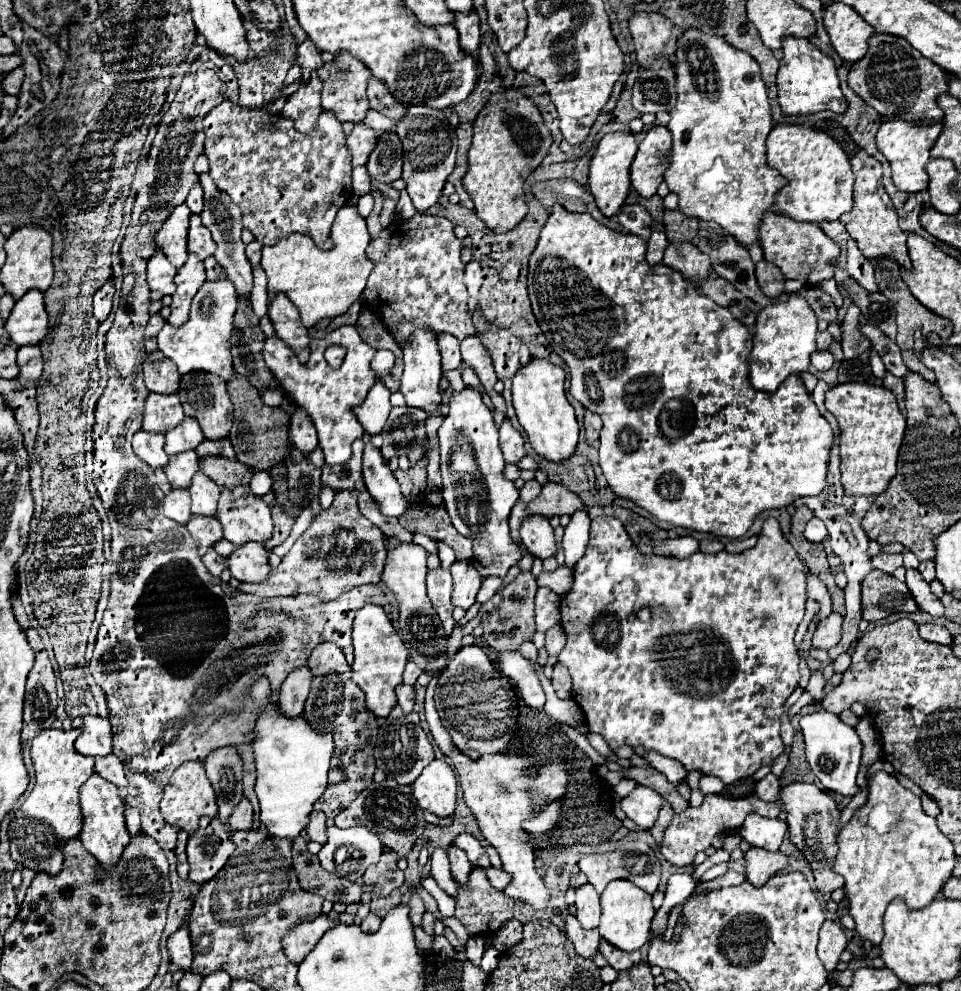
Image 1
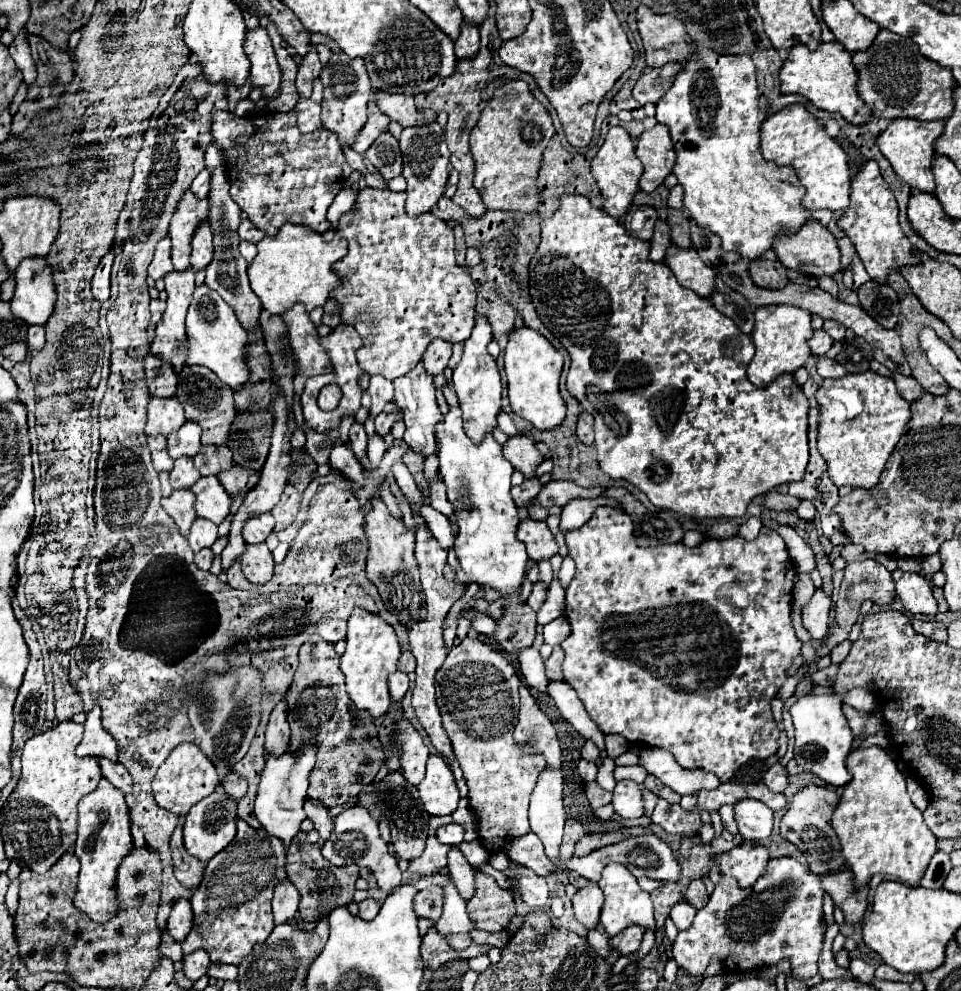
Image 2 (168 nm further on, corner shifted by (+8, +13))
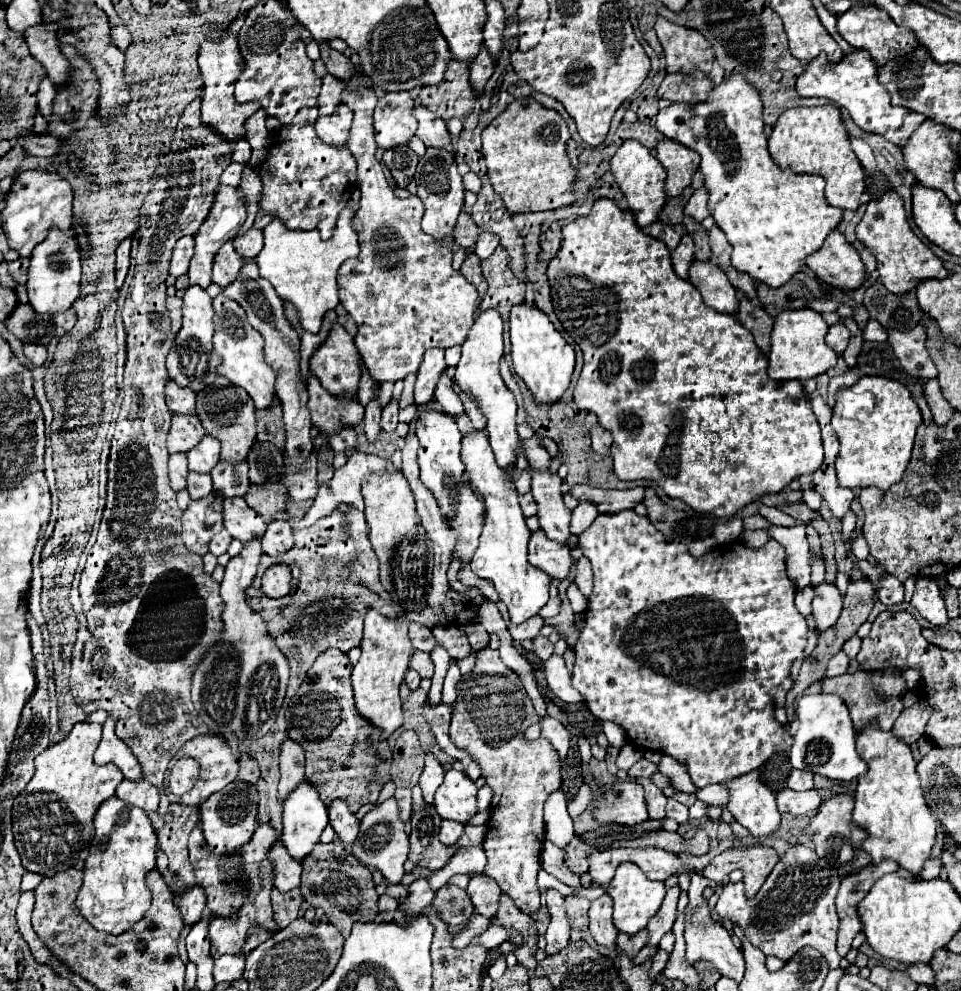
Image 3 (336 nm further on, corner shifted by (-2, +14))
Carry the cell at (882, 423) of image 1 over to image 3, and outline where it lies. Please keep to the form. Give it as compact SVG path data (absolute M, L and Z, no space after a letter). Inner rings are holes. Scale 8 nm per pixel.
M863 376L851 388L843 388L837 394L839 394L839 398L835 400L831 426L841 444L839 456L835 460L839 484L845 488L875 486L879 490L889 490L889 486L893 486L895 482L899 482L903 478L907 462L911 458L915 430L921 422L921 412L919 412L917 404L913 402L909 390L901 382L883 378L883 376Z

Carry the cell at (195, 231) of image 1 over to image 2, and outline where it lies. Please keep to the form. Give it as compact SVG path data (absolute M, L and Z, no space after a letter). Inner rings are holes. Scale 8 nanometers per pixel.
M201 225L193 235L193 253L191 253L191 267L193 271L203 271L213 261L213 233L209 225Z

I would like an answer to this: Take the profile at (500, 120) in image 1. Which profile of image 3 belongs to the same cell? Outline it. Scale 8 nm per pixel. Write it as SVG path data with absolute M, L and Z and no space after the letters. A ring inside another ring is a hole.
M517 98L483 130L481 138L489 182L511 214L555 210L559 206L567 206L573 202L571 184L575 180L575 170L571 168L565 152L565 142L571 138L571 134L567 130L567 122L559 116L557 110L541 106L535 98Z

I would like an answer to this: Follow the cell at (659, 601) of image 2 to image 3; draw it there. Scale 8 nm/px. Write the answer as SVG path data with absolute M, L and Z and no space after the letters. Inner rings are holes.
M621 510L617 514L599 514L593 520L593 524L579 534L579 548L593 566L593 592L589 596L589 606L583 614L585 624L573 648L577 654L575 670L573 670L573 686L587 700L587 706L595 718L611 720L619 724L625 730L629 742L639 746L641 750L669 754L685 762L689 776L697 788L735 780L759 768L773 754L787 752L791 748L791 742L793 742L791 734L787 732L785 724L779 724L775 720L773 696L777 692L777 686L785 678L789 678L791 664L803 654L809 630L807 630L805 618L797 612L793 604L793 596L797 588L785 572L785 548L777 540L769 538L767 544L761 548L749 548L743 542L733 542L727 546L713 548L711 552L695 558L685 548L685 544L665 542L665 538L659 536L659 530L655 530L655 526L649 522L647 516L639 516L635 510Z

